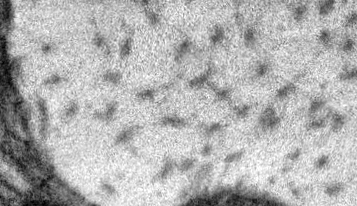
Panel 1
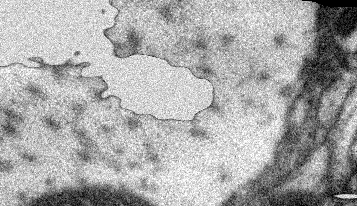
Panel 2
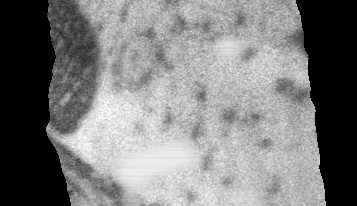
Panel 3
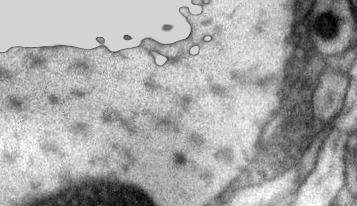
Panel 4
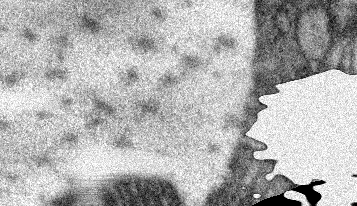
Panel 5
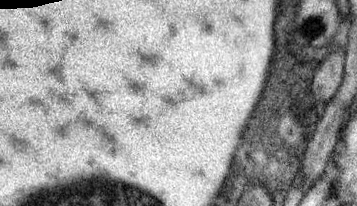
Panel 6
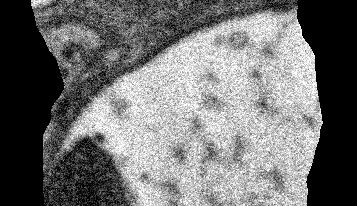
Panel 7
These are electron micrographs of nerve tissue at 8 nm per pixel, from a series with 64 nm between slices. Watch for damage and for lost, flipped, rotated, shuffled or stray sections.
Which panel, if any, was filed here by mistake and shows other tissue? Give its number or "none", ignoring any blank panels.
none

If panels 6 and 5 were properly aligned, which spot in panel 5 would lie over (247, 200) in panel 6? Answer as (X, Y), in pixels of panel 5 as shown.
(254, 164)

